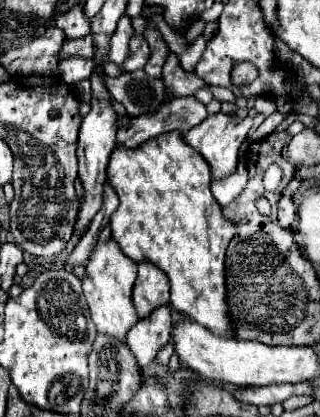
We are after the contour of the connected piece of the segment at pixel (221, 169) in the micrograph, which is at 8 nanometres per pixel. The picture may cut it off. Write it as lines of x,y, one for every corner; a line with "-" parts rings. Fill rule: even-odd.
216,113
216,115
210,115
208,119
204,119
200,125
190,129
188,133
184,133
184,141
188,145
192,145
208,161
212,179
222,179
222,177
228,177
236,171
236,167
238,167
238,149
240,149
242,141
246,139
250,127
252,127
250,117
238,119
238,117
230,117
230,115
224,115
224,113

